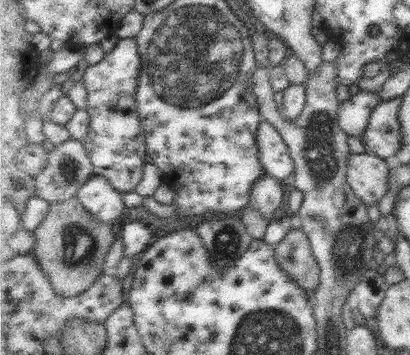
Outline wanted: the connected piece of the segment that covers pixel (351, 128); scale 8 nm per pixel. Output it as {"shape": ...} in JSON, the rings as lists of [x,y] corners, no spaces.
{"shape":[[[361,90],[358,95],[351,96],[344,104],[340,124],[348,135],[358,136],[365,140],[373,113],[381,104],[381,92],[369,93]]]}

